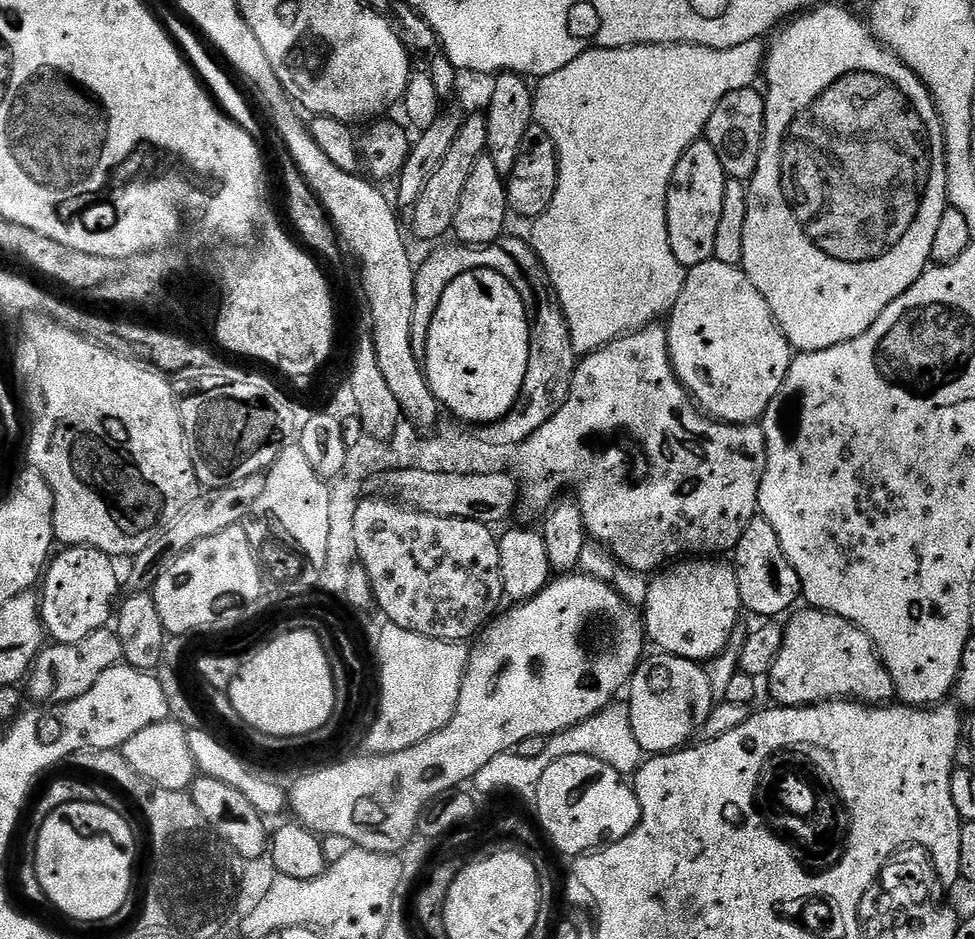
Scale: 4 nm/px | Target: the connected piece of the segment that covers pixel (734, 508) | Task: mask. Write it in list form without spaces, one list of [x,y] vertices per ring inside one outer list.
[[[660,326],[639,328],[629,336],[619,336],[616,340],[611,340],[596,352],[587,353],[576,365],[565,405],[546,421],[541,429],[534,431],[534,434],[520,443],[514,452],[514,472],[518,477],[518,490],[522,495],[523,507],[525,504],[528,508],[547,509],[561,495],[559,492],[563,488],[576,488],[574,496],[582,510],[584,526],[588,529],[589,537],[593,541],[605,544],[620,559],[619,563],[623,567],[645,574],[656,574],[681,558],[716,558],[726,554],[722,552],[735,553],[746,526],[750,526],[750,522],[757,519],[760,483],[765,470],[766,438],[763,427],[756,422],[726,424],[723,420],[714,420],[701,411],[692,397],[685,393],[676,377],[676,371],[672,369],[672,359],[668,353],[668,334]]]

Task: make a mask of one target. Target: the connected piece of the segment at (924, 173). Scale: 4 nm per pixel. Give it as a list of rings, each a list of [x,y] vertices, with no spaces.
[[[823,4],[785,23],[775,33],[776,41],[767,49],[766,63],[762,69],[763,79],[768,79],[768,92],[764,96],[764,141],[756,172],[747,185],[748,213],[742,267],[762,298],[766,298],[776,325],[784,331],[785,338],[797,353],[826,350],[866,334],[882,310],[886,310],[886,306],[890,306],[890,302],[897,300],[903,292],[910,290],[910,286],[914,286],[914,282],[929,267],[938,221],[950,206],[946,190],[942,122],[928,87],[893,52],[882,46],[872,35],[869,25],[865,21],[863,24],[850,9],[839,8],[836,4]]]

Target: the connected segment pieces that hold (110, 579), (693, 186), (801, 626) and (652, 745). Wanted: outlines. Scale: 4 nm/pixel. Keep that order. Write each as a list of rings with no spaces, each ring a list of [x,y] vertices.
[[[68,546],[60,551],[51,557],[38,588],[40,621],[55,643],[73,644],[82,642],[82,638],[94,634],[94,630],[109,627],[114,605],[121,595],[122,576],[116,573],[117,561],[102,550]]]
[[[707,138],[695,140],[678,162],[668,187],[668,237],[670,250],[687,270],[714,257],[714,241],[718,234],[718,222],[722,218],[722,198],[730,177],[722,170],[722,161],[714,154]]]
[[[811,606],[805,609],[805,612],[793,611],[784,624],[778,658],[766,677],[776,699],[773,701],[782,708],[804,708],[807,704],[821,704],[823,700],[887,705],[896,696],[896,684],[880,661],[870,637],[846,618]]]
[[[655,655],[641,660],[626,689],[630,726],[634,726],[634,738],[638,738],[638,746],[645,754],[675,752],[685,747],[693,739],[694,729],[708,721],[714,703],[708,673],[697,661]]]

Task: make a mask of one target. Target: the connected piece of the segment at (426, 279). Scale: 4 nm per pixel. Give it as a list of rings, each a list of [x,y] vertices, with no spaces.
[[[459,242],[453,243],[453,245],[453,248],[438,249],[424,265],[419,265],[416,268],[412,349],[417,354],[424,351],[424,347],[428,341],[430,322],[434,318],[434,310],[438,310],[438,302],[442,298],[446,286],[450,286],[450,282],[454,282],[454,278],[458,278],[463,272],[478,270],[479,268],[494,270],[498,274],[502,274],[502,278],[506,278],[506,282],[510,282],[510,286],[514,286],[514,290],[518,290],[520,296],[525,298],[531,297],[532,288],[528,285],[527,278],[524,277],[521,262],[515,261],[510,254],[506,254],[503,246],[469,246]]]

